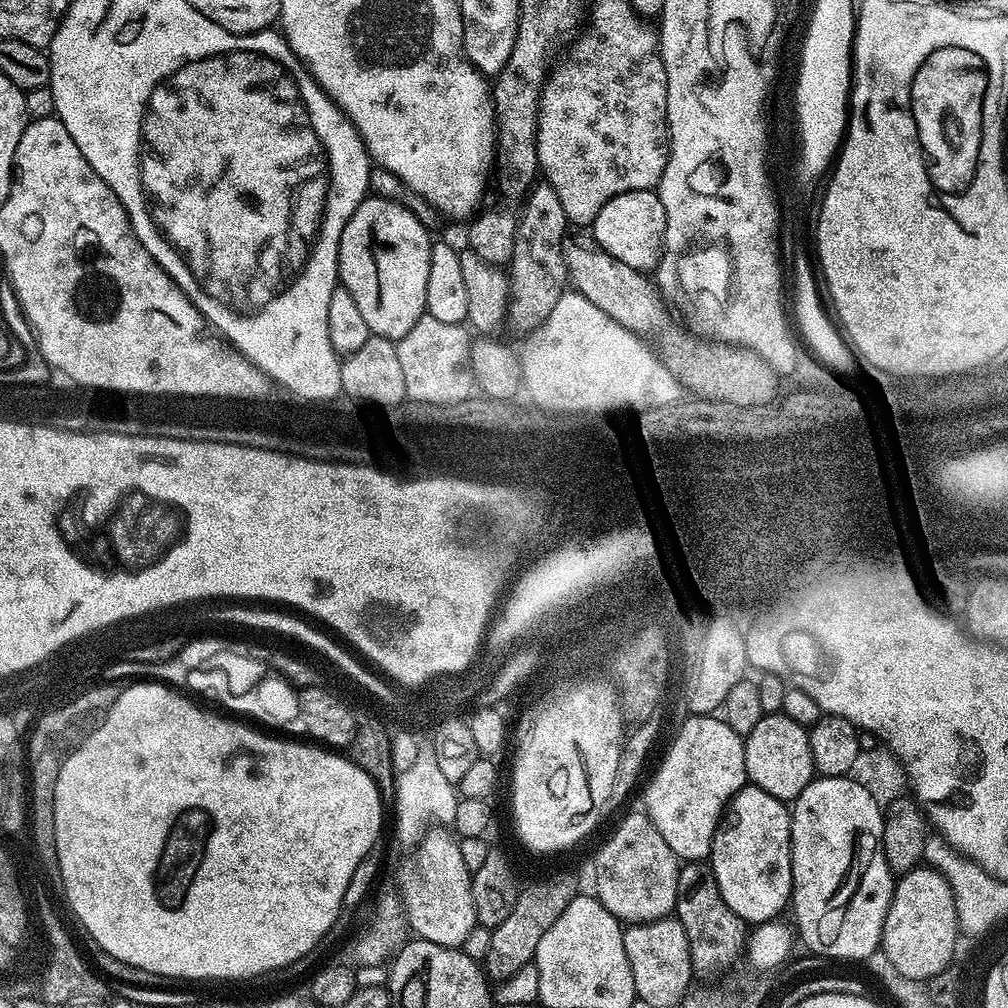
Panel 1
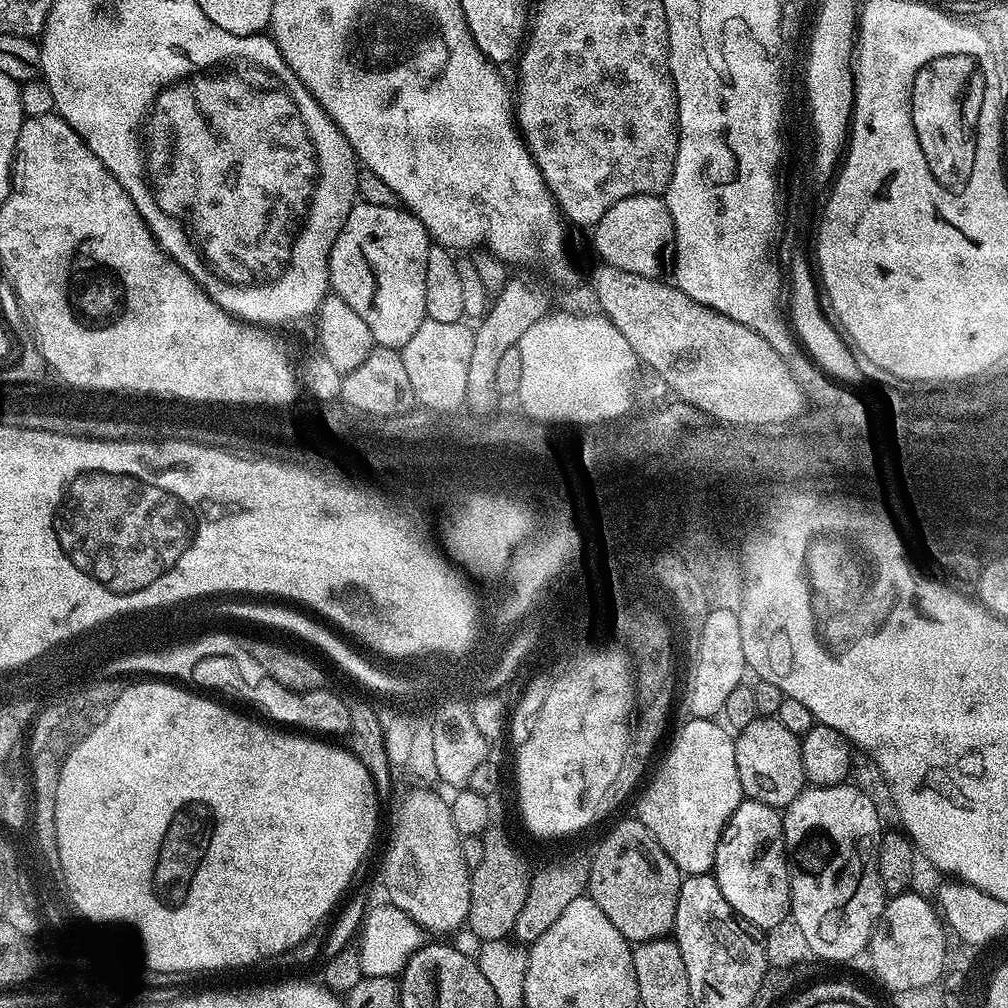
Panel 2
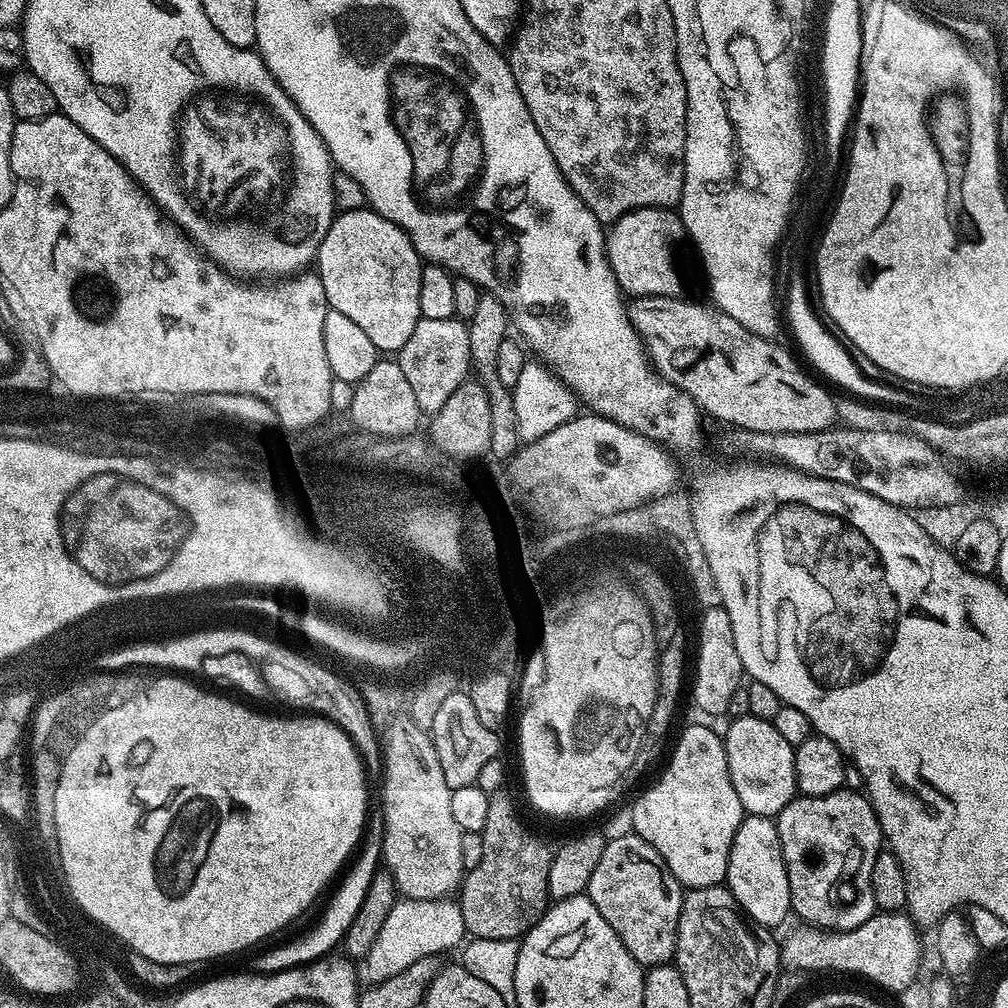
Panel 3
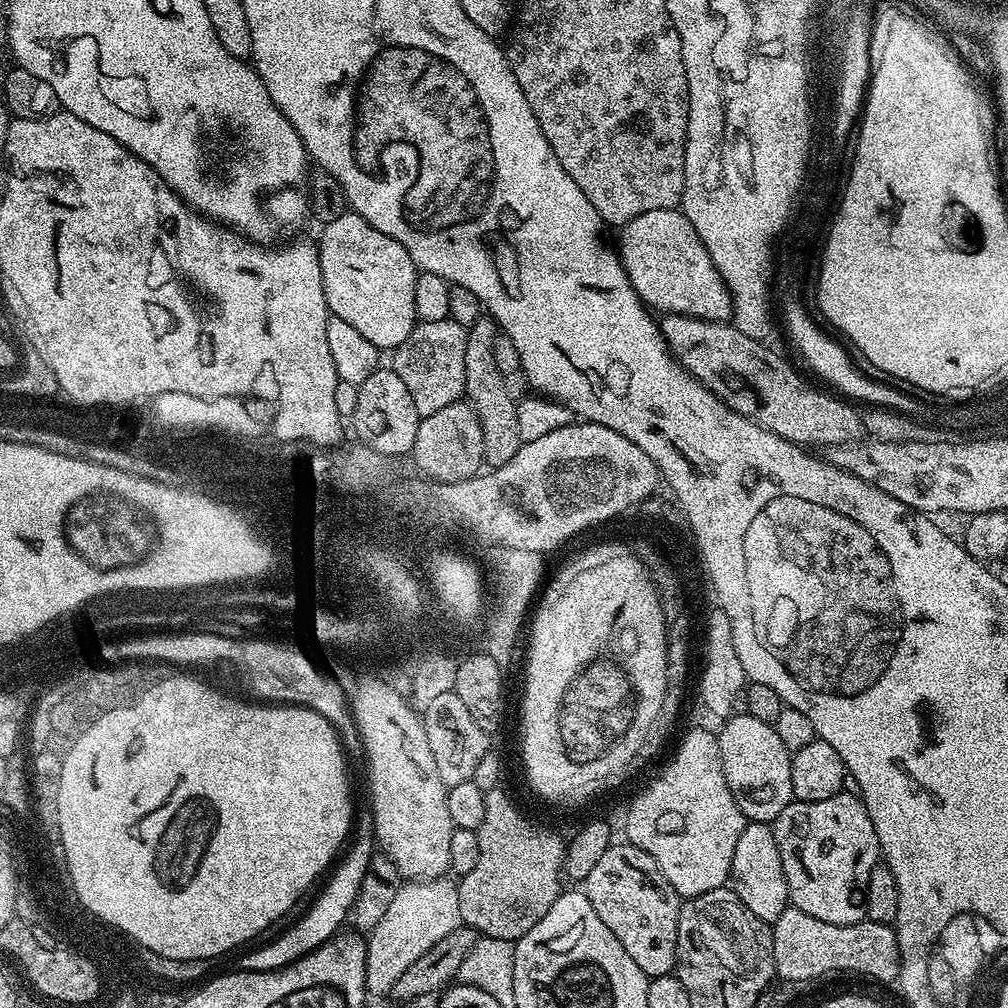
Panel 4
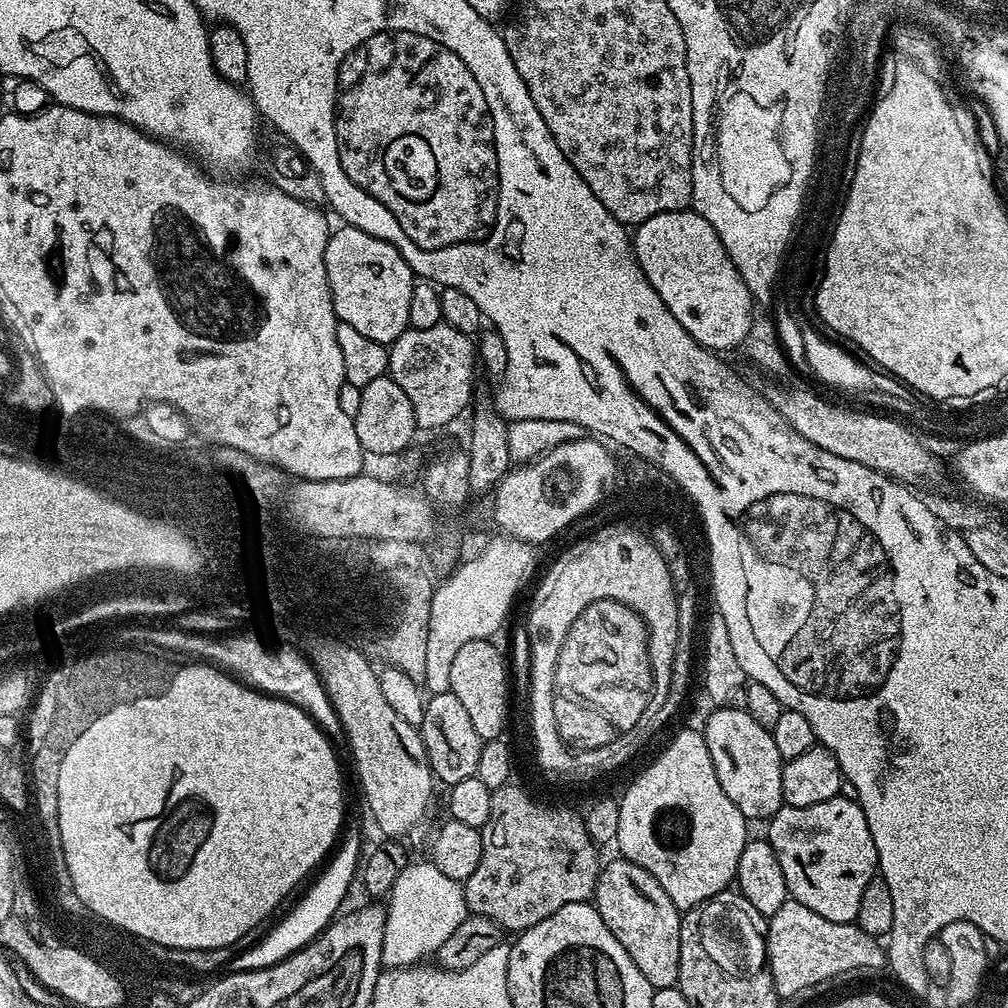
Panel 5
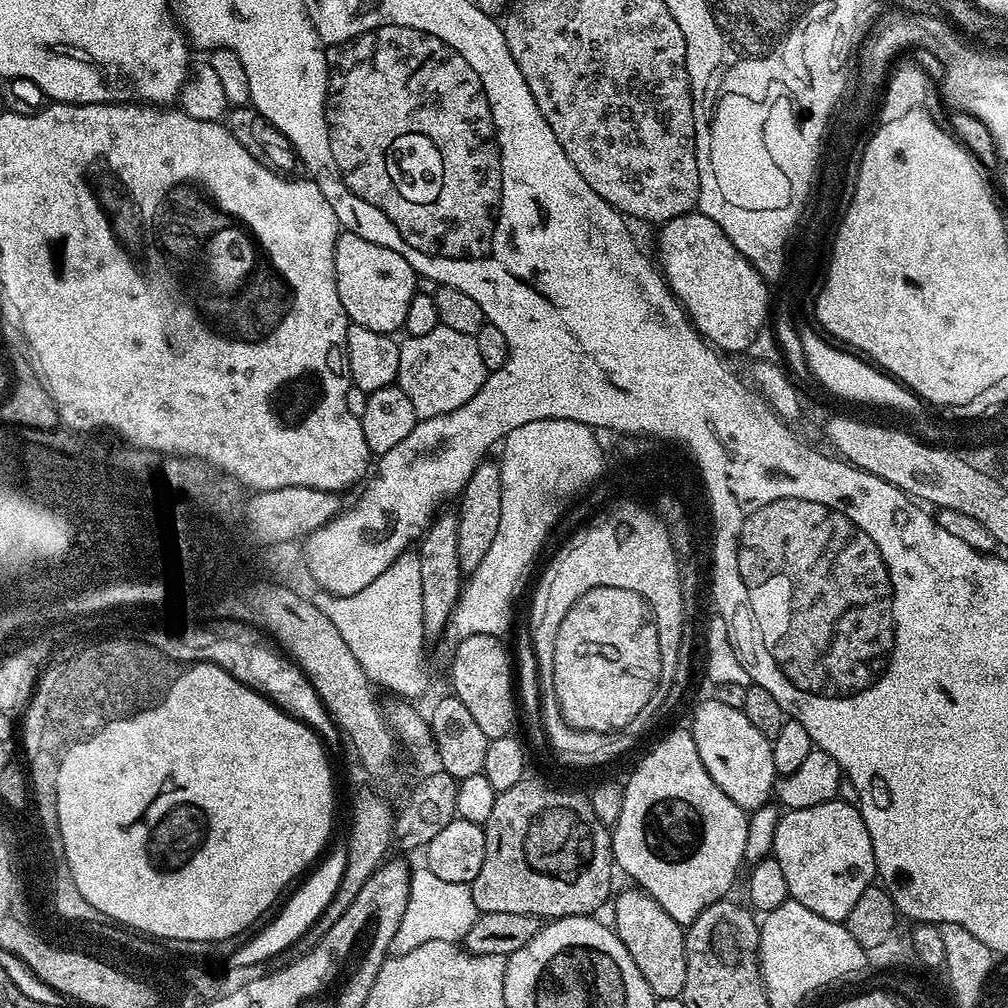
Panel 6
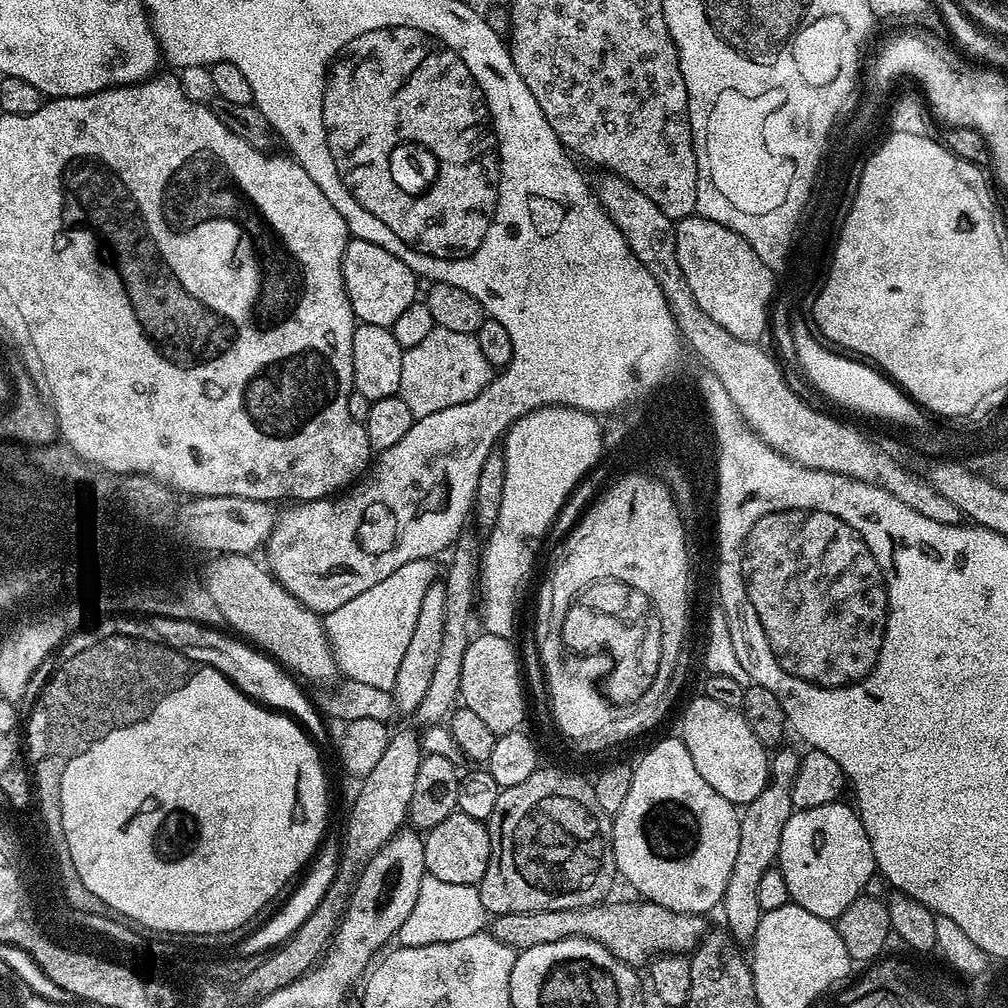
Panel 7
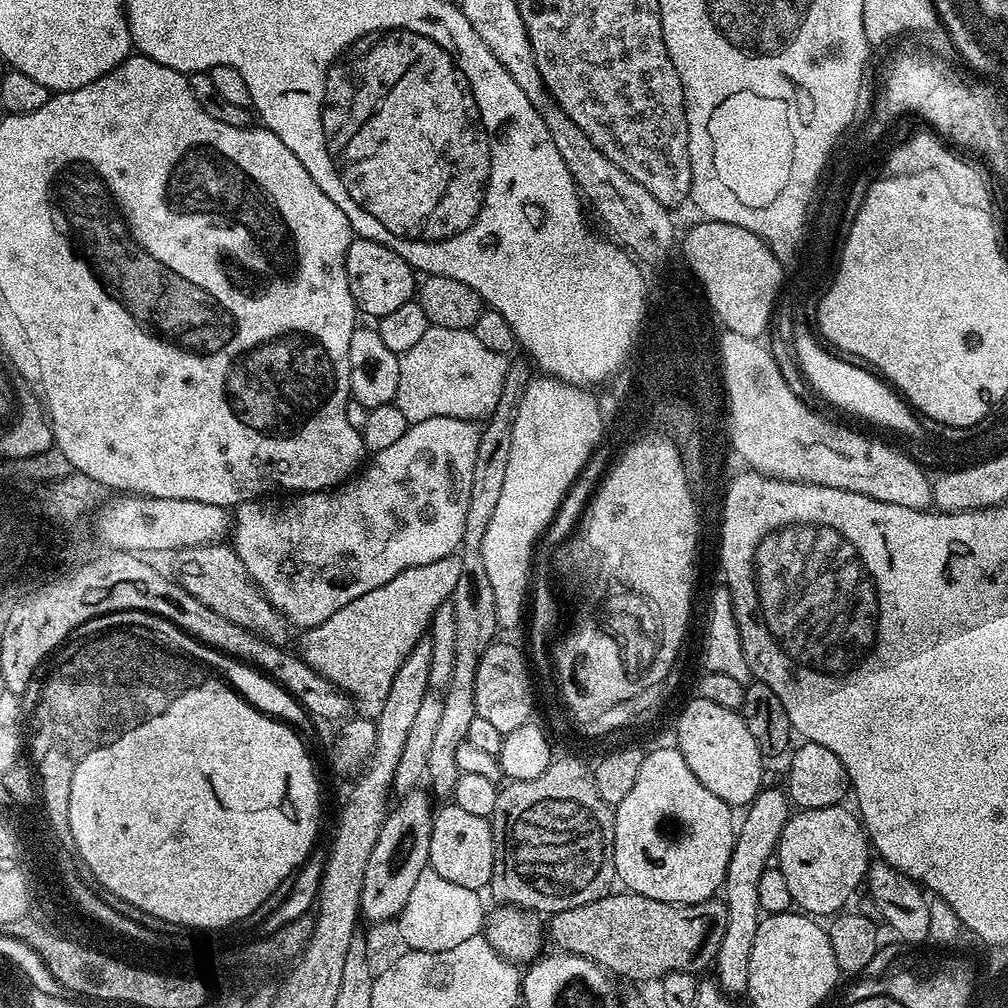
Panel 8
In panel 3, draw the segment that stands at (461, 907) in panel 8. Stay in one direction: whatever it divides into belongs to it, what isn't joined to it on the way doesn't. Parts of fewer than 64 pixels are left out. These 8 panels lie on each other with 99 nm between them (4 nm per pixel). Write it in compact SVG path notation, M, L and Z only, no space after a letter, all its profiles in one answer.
M397 899L390 914L386 914L386 922L382 922L382 930L378 930L378 938L374 938L374 946L370 946L370 954L363 965L364 972L362 968L363 979L365 976L368 984L386 982L386 978L394 978L394 974L402 974L406 966L414 966L418 958L439 957L440 952L450 951L456 943L459 945L465 936L462 910L455 899Z

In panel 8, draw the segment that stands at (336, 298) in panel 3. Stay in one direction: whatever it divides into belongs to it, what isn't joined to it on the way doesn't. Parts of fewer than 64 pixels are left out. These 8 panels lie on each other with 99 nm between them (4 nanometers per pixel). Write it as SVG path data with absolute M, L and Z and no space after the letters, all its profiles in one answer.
M353 239L348 248L346 270L357 309L363 315L365 312L366 315L373 316L373 318L390 314L390 310L398 310L398 306L413 299L418 288L418 276L412 265L406 263L398 253L387 248L385 244L379 244L373 240Z

